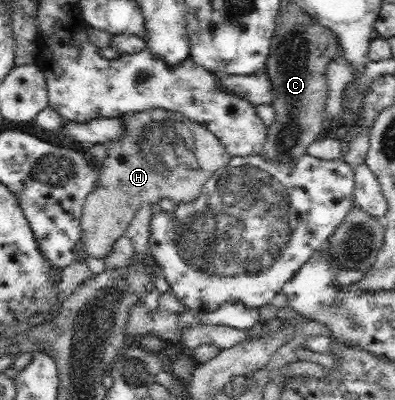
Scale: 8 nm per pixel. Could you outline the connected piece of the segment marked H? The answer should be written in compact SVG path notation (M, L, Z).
M153 108L127 114L122 124L123 135L109 143L97 183L79 217L82 247L93 258L107 257L143 203L159 204L163 197L176 205L197 199L205 181L232 157L215 134L177 111Z

